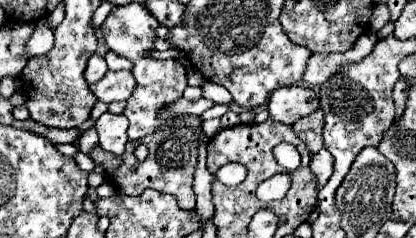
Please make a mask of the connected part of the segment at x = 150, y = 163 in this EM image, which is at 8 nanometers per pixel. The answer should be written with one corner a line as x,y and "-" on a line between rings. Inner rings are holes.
171,124
161,132
155,132
153,136
147,136
139,142
127,142
125,152
121,156
103,154
101,164
105,166
105,172
115,184
117,192
125,196
139,196
139,192
143,192
145,188
153,188
165,194
173,194
177,198
179,208
195,210
195,194
191,186
197,168
197,136
189,128
183,128
183,124
-
137,144
145,144
149,148
149,156
143,162
139,162
133,156

